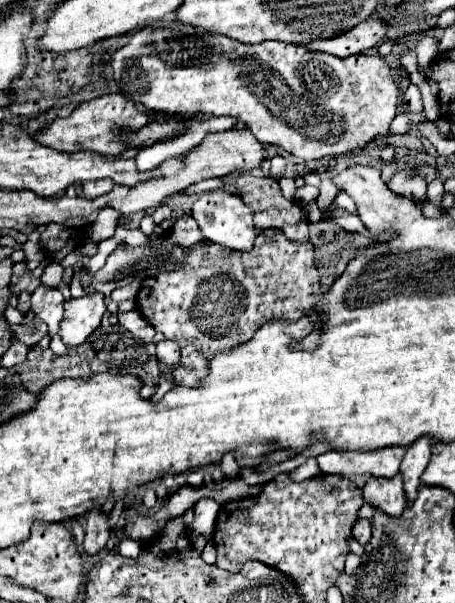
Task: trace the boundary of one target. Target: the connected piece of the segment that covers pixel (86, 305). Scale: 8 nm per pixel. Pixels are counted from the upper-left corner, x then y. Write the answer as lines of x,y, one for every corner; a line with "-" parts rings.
83,295
79,299
65,301
65,317
59,327
59,335
67,347
83,343
99,325
107,311
103,295

